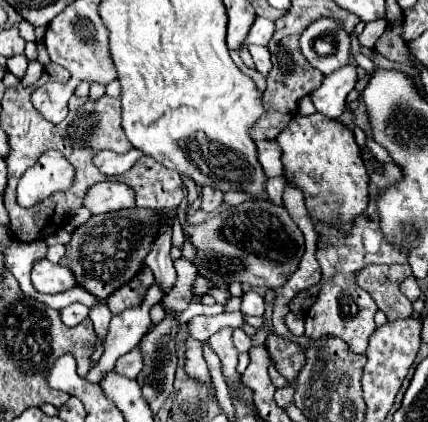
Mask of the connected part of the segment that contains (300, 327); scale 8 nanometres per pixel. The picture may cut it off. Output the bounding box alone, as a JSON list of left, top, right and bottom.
[285,312,305,336]

